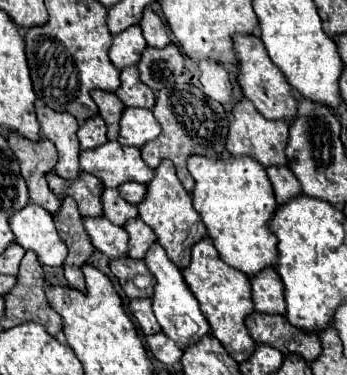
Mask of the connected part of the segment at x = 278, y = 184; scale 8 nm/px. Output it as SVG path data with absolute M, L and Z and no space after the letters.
M271 166L271 168L267 168L267 176L273 184L275 198L279 204L297 196L297 192L301 194L301 184L297 182L297 178L293 176L293 172L287 166Z

